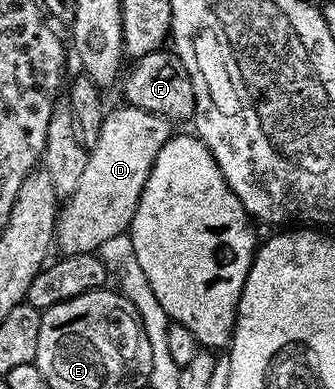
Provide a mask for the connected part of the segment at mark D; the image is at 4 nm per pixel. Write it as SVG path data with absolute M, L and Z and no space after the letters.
M121 104L121 107L119 107L118 110L110 109L108 113L106 113L105 119L103 120L103 128L99 128L99 140L95 140L95 144L89 150L87 168L83 168L83 176L79 179L79 188L75 188L75 192L68 195L68 197L64 199L63 205L60 207L57 216L55 246L56 249L61 249L60 253L62 255L91 254L100 251L103 240L111 240L111 236L119 236L120 234L126 233L126 231L128 231L130 224L133 223L135 208L139 204L143 188L147 184L147 176L155 164L155 158L159 156L159 150L163 148L163 144L167 144L167 140L171 137L171 129L169 130L169 125L171 125L171 122L170 119L166 117L166 115L143 112L139 108L135 108L134 106L130 106L128 104Z

